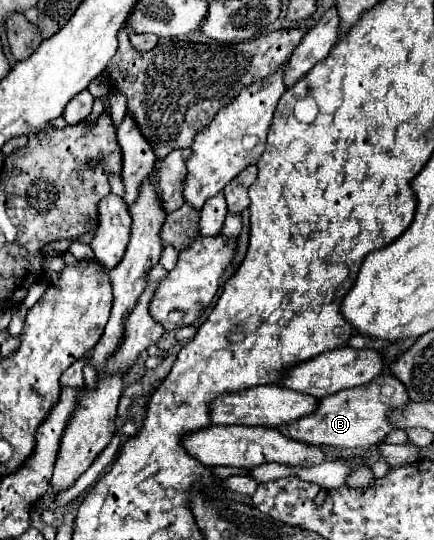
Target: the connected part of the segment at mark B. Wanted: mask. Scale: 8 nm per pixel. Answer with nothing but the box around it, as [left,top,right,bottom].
[278,376,410,448]

